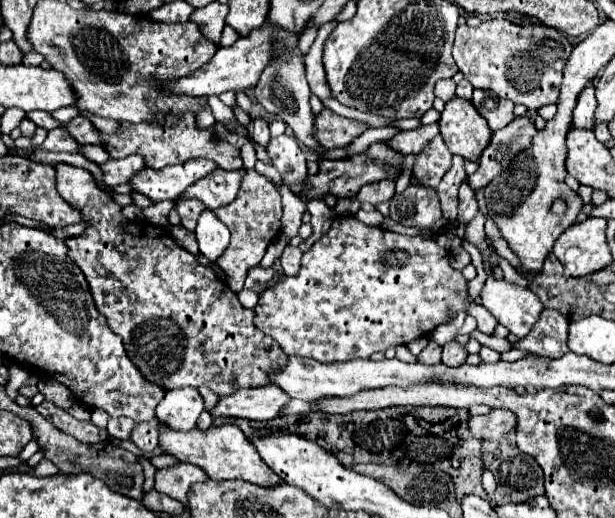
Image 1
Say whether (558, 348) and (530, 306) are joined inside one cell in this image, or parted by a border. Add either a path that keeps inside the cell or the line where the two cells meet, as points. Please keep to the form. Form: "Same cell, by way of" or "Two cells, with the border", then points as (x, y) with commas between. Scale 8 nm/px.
Two cells, with the border (520, 338), (528, 336), (531, 328), (540, 318), (540, 313), (545, 308)

